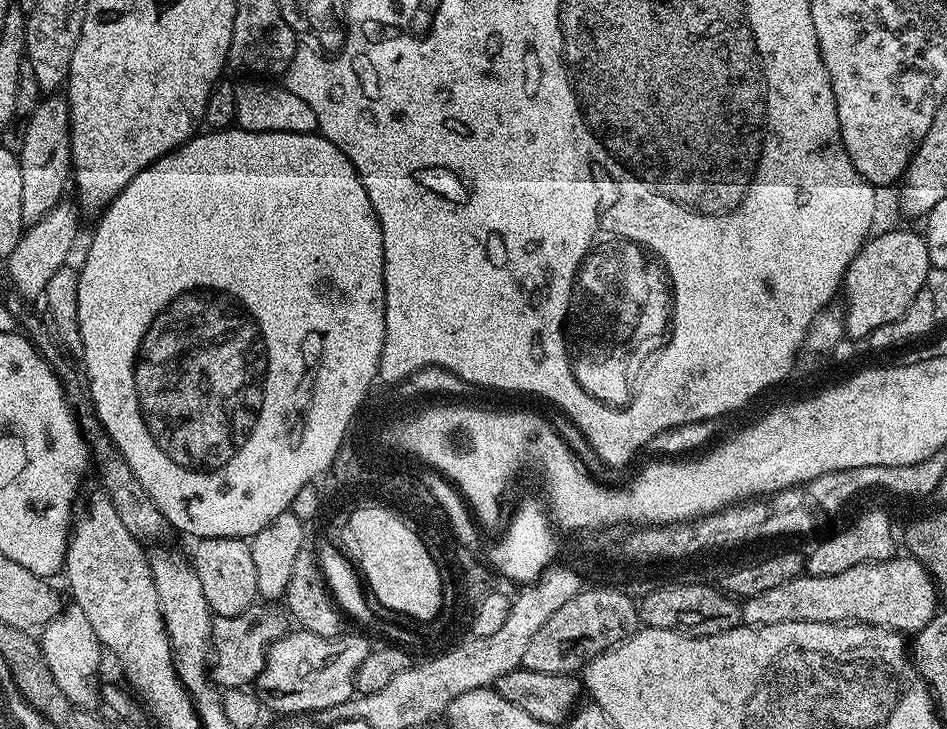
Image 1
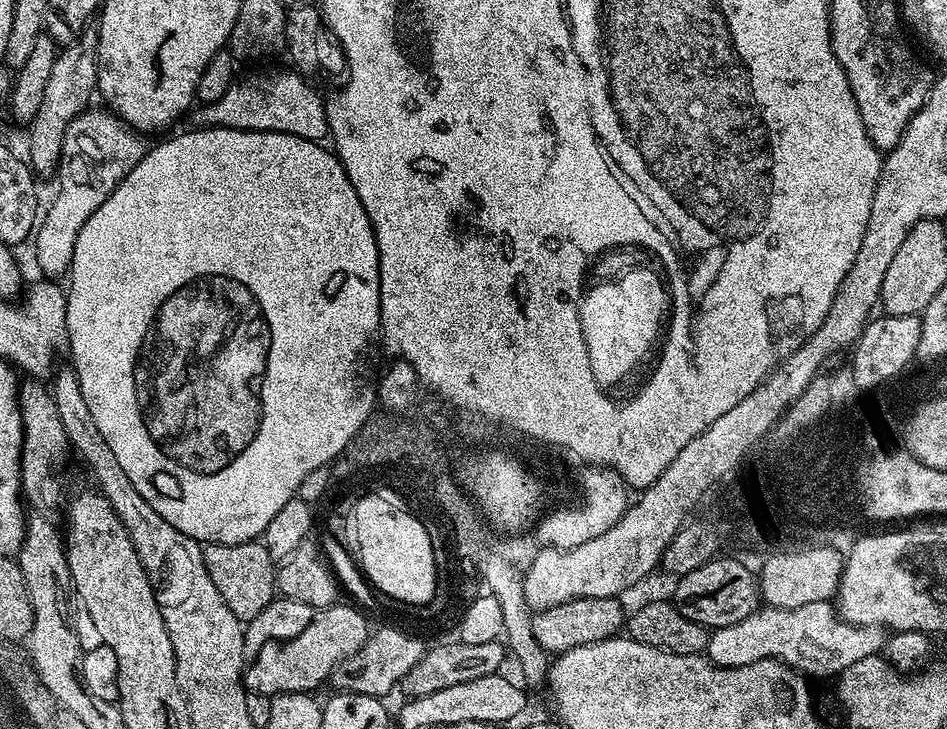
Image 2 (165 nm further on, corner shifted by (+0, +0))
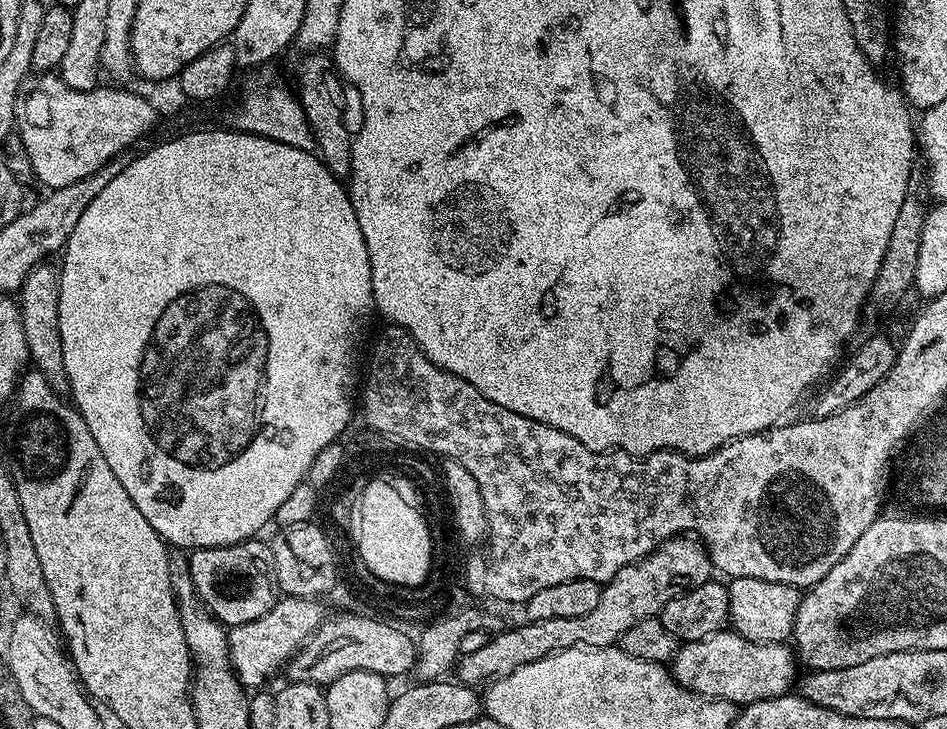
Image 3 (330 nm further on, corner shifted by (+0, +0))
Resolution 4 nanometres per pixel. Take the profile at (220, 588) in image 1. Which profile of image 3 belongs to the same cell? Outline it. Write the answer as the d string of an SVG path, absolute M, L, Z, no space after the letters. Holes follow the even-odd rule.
M260 538L243 540L241 544L197 548L188 556L188 572L196 587L200 601L212 611L212 615L225 626L254 622L262 618L276 605L281 595L278 574L274 566L274 554Z

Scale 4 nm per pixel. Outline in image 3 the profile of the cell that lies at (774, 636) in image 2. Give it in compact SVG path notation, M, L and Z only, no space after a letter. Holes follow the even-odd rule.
M723 630L707 634L697 641L681 643L676 649L676 655L670 661L670 671L681 687L690 692L696 692L699 696L711 696L713 700L728 700L737 706L789 695L791 688L788 687L791 684L793 687L798 676L796 668L798 669L797 657L787 643L759 644L753 640L747 640L735 630Z

